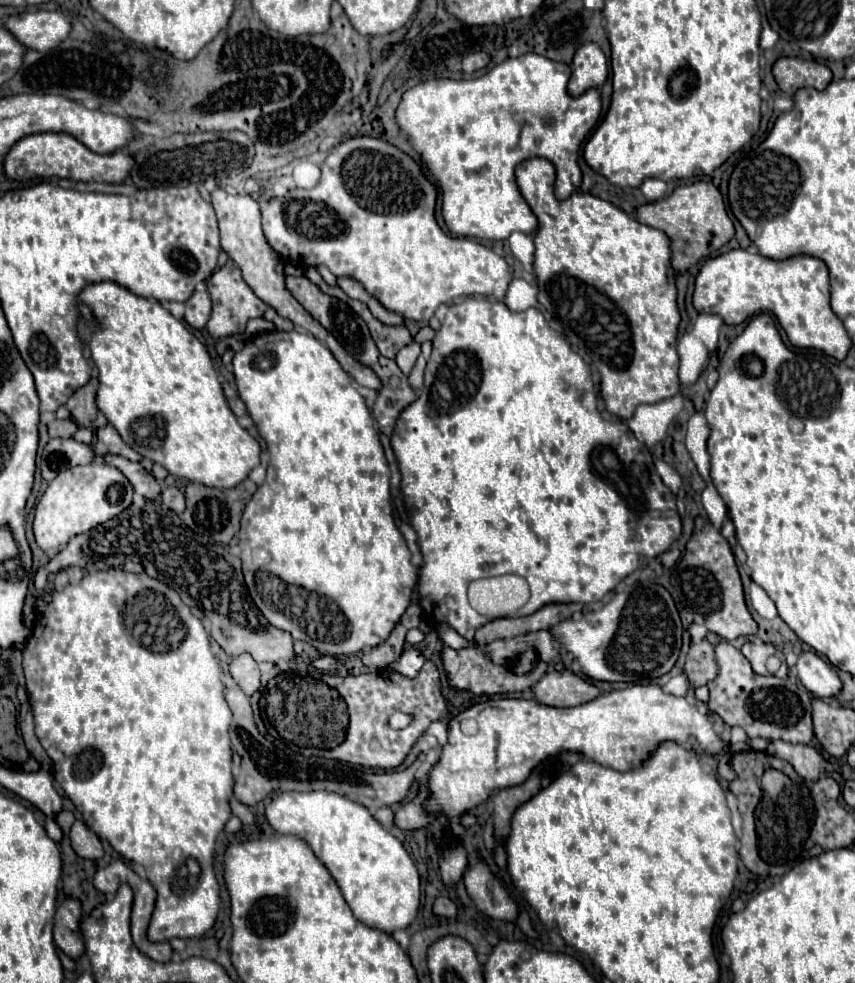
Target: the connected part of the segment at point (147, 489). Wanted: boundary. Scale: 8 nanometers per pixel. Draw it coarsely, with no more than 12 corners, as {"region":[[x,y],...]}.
{"region":[[104,454],[106,464],[118,468],[138,494],[154,500],[158,482],[140,462]]}

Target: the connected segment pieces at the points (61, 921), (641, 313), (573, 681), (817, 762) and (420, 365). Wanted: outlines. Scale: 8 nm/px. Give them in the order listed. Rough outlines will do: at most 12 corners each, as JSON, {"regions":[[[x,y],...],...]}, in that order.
{"regions":[[[66,898],[54,914],[54,942],[78,958],[84,950],[78,930],[82,906]],[[546,158],[538,306],[598,368],[606,410],[680,392],[668,236]],[[570,670],[546,672],[534,698],[546,706],[578,706],[604,694]],[[784,740],[768,744],[766,752],[788,760],[804,780],[818,780],[824,758],[808,744]],[[422,344],[422,354],[408,376],[416,390],[422,388],[424,368],[430,358],[432,344]]]}

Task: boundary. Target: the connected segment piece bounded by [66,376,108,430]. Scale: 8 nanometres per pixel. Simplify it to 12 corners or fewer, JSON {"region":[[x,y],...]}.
{"region":[[92,376],[66,402],[76,424],[98,430],[108,424],[94,402],[98,378]]}

